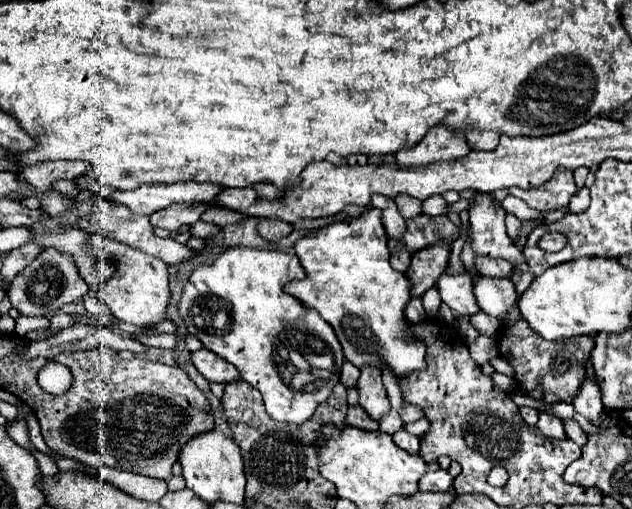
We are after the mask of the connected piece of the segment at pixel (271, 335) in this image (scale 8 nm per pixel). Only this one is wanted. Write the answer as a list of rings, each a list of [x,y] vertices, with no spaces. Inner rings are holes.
[[[234,245],[222,251],[212,263],[196,267],[194,273],[188,277],[182,289],[182,297],[178,301],[178,313],[184,319],[188,333],[198,337],[206,349],[232,363],[238,369],[240,379],[262,393],[266,413],[280,423],[308,421],[316,407],[328,399],[332,387],[340,381],[340,369],[344,359],[342,347],[332,327],[328,327],[328,323],[317,311],[306,308],[296,297],[284,293],[282,287],[292,279],[304,279],[304,269],[300,267],[296,255]],[[198,297],[226,299],[230,323],[224,331],[198,329],[192,323],[192,307],[196,305]],[[298,319],[304,321],[298,324]],[[286,329],[306,333],[312,339],[312,351],[332,357],[332,363],[326,369],[318,369],[312,365],[316,381],[292,385],[292,377],[288,377],[288,363],[284,363],[284,359],[280,359],[280,355],[276,353],[276,339]]]

